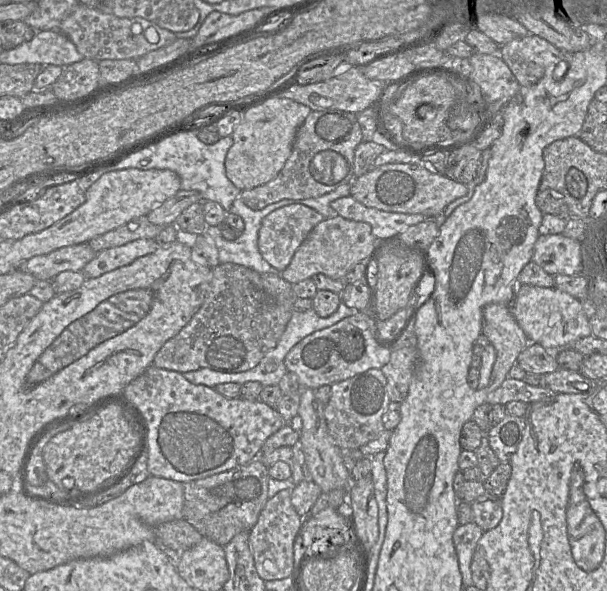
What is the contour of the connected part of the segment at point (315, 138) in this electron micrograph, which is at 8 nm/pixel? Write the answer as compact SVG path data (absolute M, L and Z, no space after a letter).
M341 110L311 111L298 129L291 155L278 175L262 186L241 191L240 196L250 209L261 210L283 199L317 198L341 185L351 184L354 180L354 153L361 142L363 135L356 114Z

